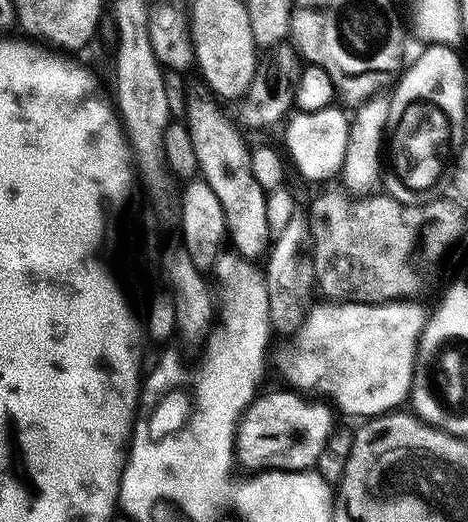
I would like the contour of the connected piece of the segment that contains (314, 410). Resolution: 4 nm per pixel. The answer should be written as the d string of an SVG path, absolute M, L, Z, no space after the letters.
M287 390L288 392L268 392L260 397L253 405L247 407L247 410L238 420L238 444L244 447L244 452L248 455L248 460L256 466L267 466L272 470L282 472L303 472L316 468L319 456L324 447L334 435L336 420L332 417L331 403L323 404L323 399L312 398L316 400L307 400L307 395L301 394L296 390Z

